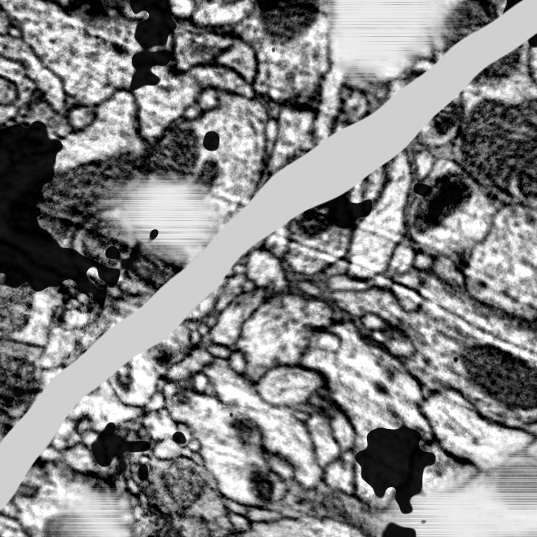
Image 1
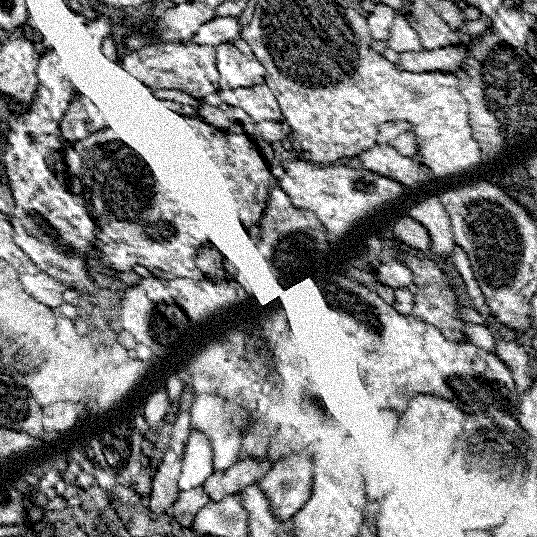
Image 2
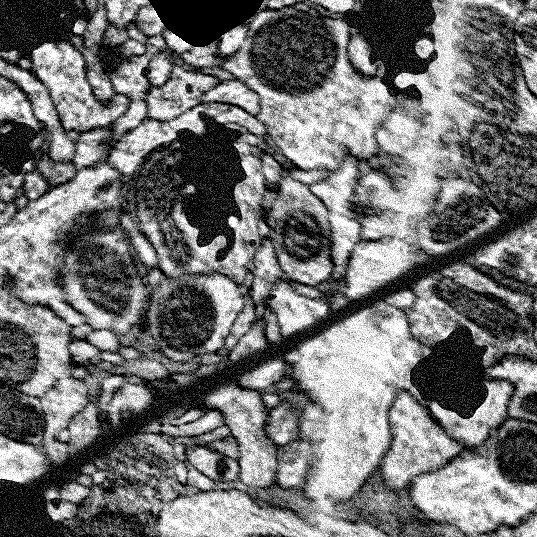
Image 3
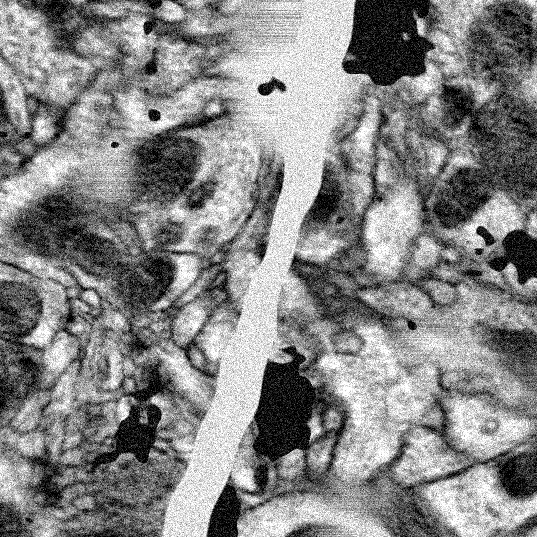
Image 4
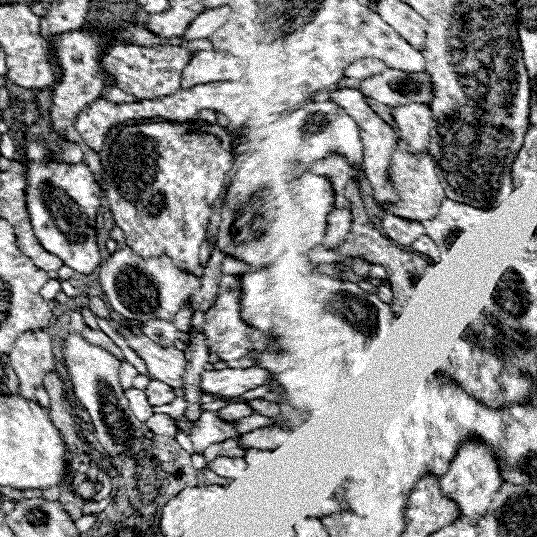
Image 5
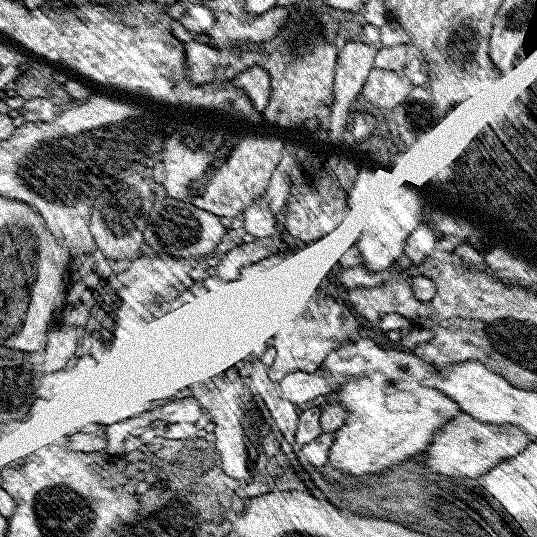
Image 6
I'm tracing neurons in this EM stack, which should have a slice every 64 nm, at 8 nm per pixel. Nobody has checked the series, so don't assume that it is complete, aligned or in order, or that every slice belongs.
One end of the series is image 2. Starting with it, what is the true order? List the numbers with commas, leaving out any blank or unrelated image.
2, 5, 3, 4, 1, 6

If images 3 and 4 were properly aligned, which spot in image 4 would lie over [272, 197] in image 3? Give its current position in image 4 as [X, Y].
[266, 165]

